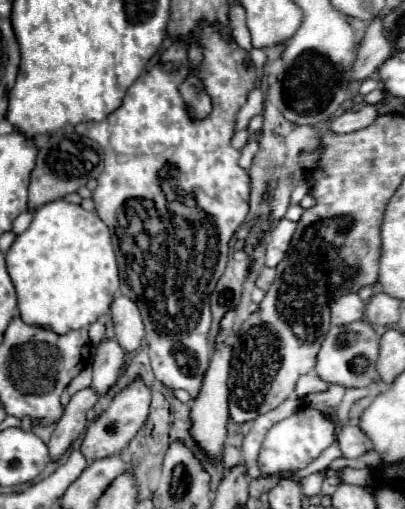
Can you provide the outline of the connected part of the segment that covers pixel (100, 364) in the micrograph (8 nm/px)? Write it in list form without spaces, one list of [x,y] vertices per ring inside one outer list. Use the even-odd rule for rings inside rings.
[[[106,337],[96,349],[96,357],[92,363],[94,377],[92,377],[90,389],[98,397],[106,395],[108,389],[116,383],[122,365],[124,365],[124,349],[118,345],[114,337]]]

